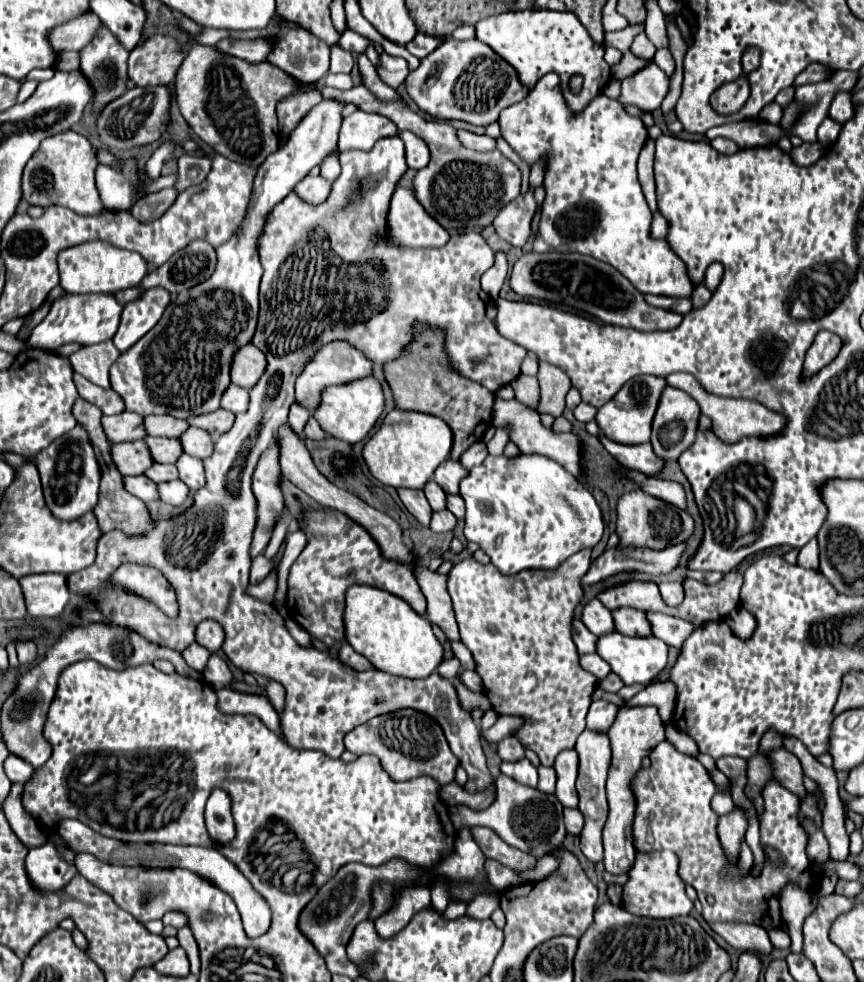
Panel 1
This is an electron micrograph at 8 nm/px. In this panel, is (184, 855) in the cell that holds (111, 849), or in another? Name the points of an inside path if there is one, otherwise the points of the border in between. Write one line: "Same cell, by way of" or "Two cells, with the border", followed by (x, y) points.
Same cell, by way of (147, 855)

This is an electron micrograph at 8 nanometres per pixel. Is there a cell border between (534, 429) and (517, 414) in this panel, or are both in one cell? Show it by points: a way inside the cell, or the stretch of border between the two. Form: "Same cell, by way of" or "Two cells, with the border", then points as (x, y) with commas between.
Same cell, by way of (527, 419)

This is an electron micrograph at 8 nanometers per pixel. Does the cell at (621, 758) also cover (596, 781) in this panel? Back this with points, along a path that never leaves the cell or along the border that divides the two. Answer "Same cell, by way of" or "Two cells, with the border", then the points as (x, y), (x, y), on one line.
Two cells, with the border (603, 861), (603, 829), (609, 814), (606, 784), (608, 779), (608, 772), (612, 763), (611, 742), (607, 735)

